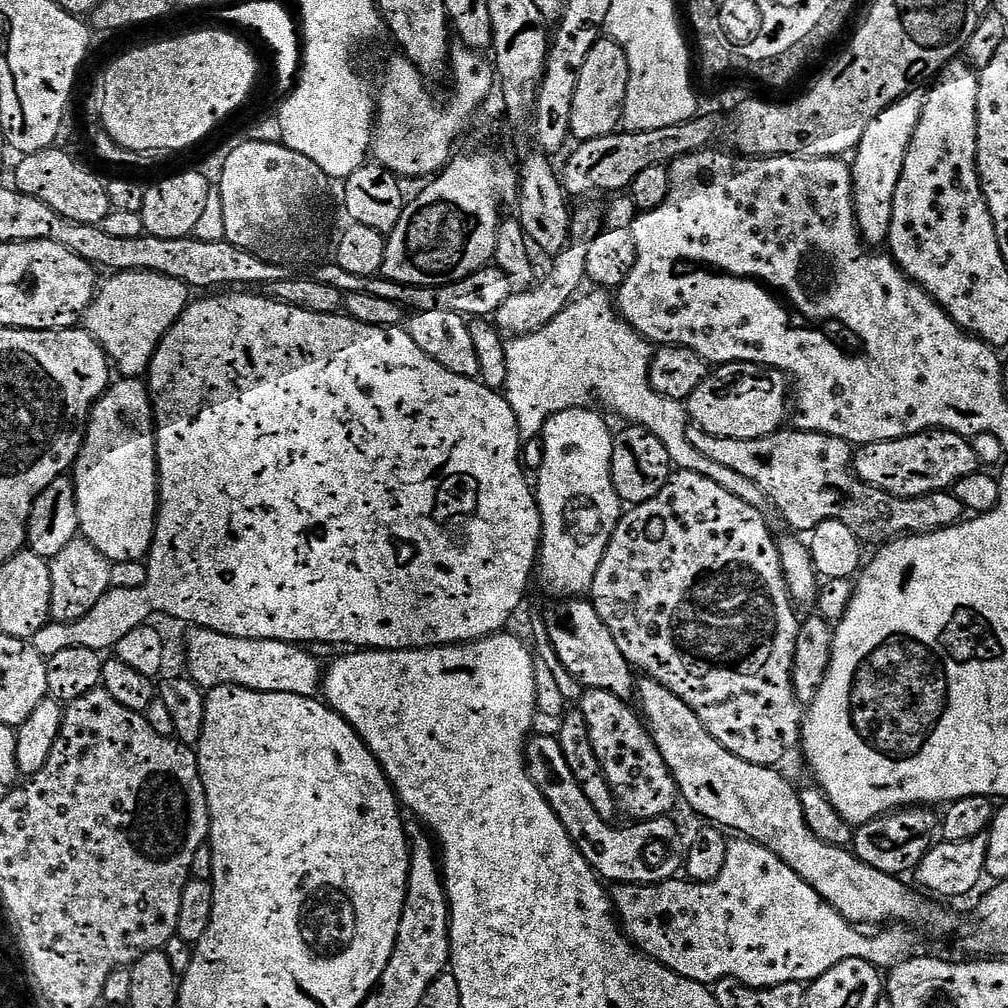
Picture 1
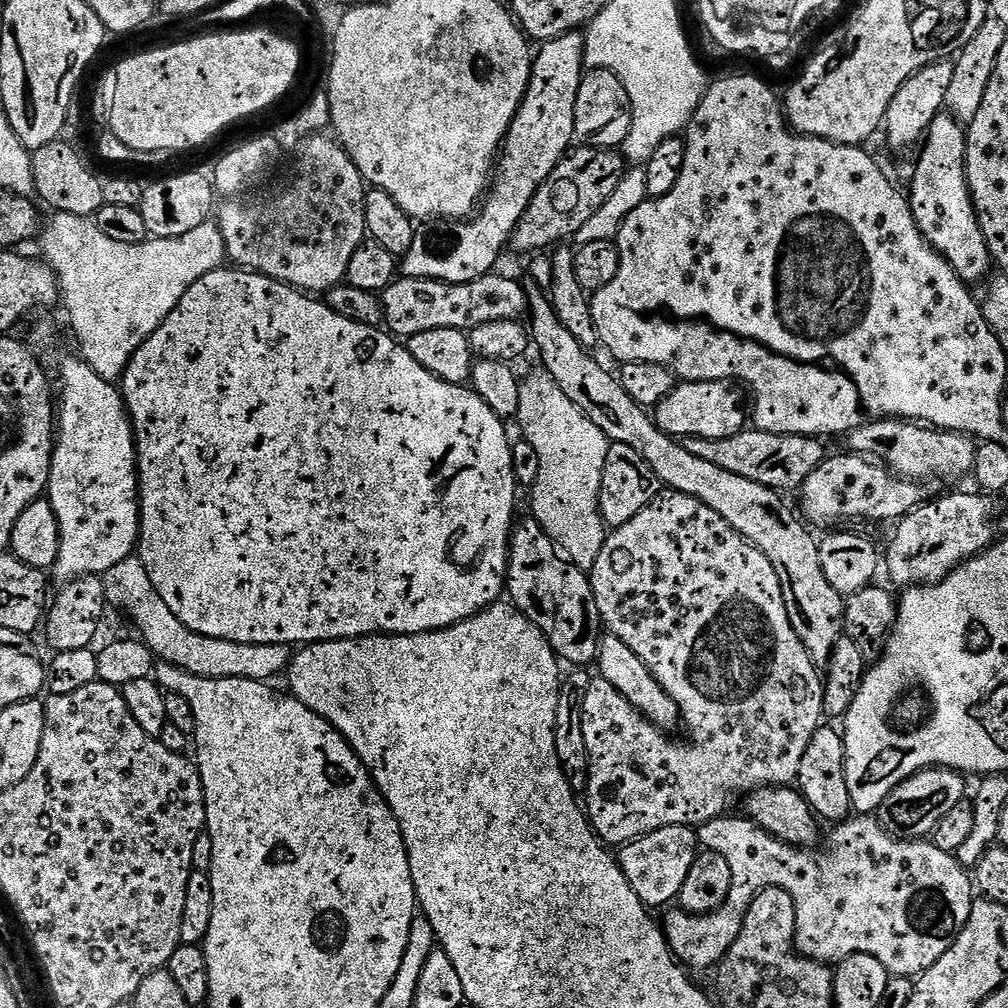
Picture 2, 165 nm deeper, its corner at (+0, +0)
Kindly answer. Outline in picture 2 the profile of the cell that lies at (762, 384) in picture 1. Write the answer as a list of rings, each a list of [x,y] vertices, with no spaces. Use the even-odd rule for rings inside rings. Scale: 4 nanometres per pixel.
[[[731,379],[677,383],[675,390],[654,409],[656,425],[673,438],[721,440],[745,431],[746,396]]]

